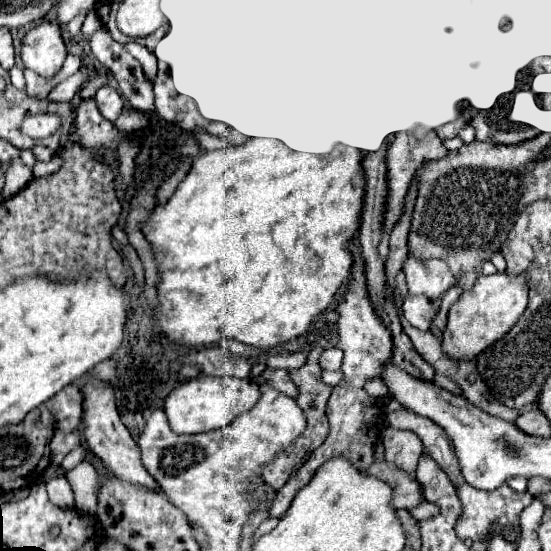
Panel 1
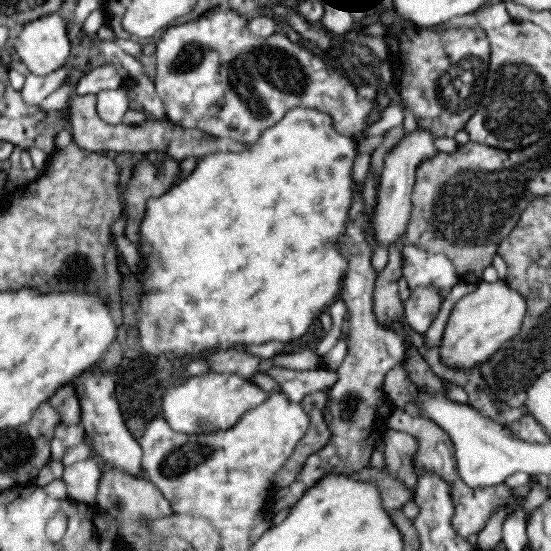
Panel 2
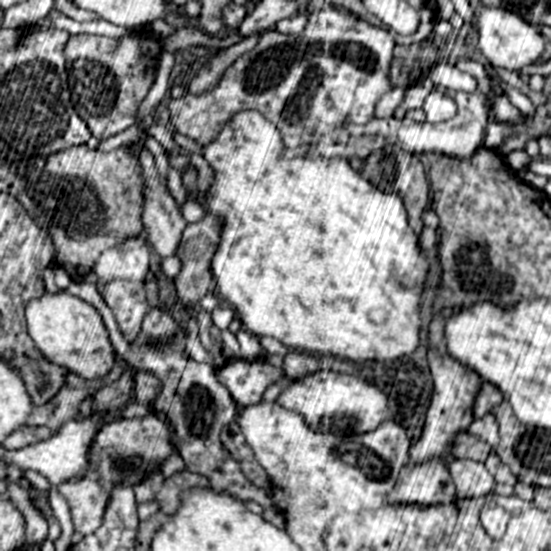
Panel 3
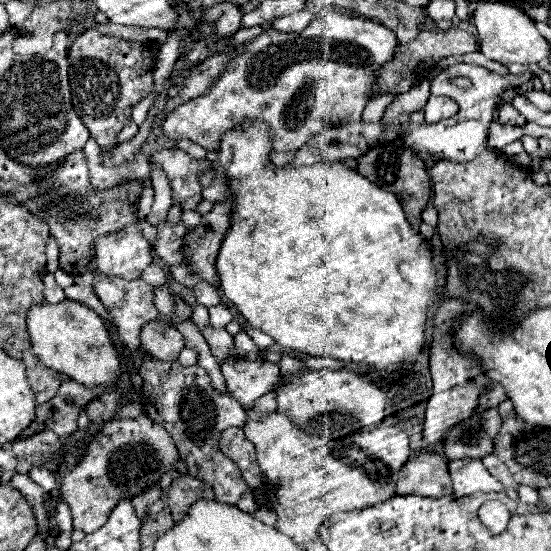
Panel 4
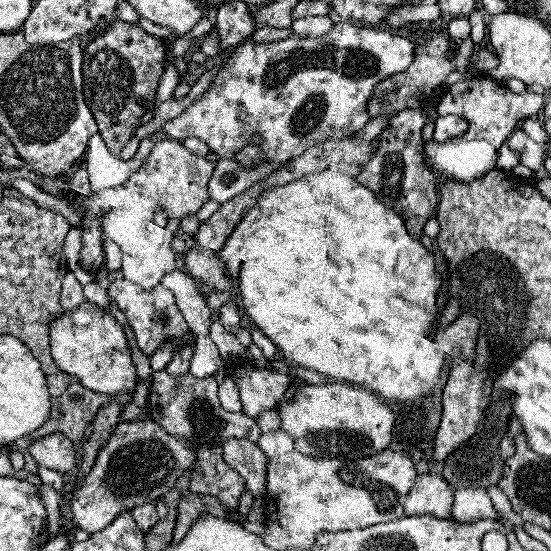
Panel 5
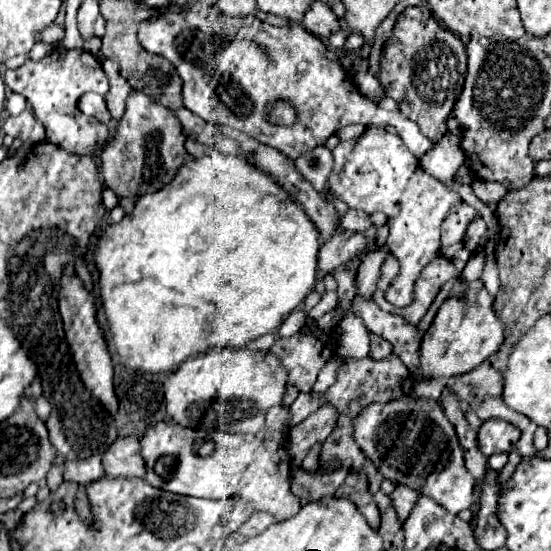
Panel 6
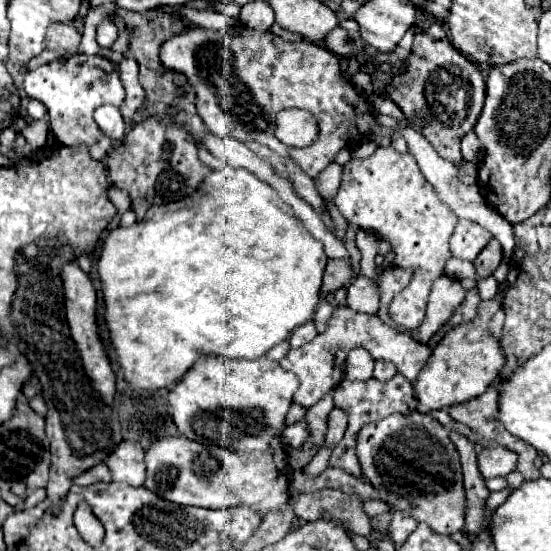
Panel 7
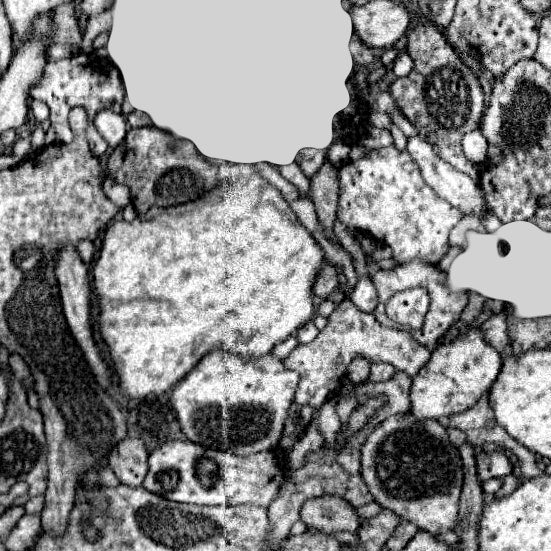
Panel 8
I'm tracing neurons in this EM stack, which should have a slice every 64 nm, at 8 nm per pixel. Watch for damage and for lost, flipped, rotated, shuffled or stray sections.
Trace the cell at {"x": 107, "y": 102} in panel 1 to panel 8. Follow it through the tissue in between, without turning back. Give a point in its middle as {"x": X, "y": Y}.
{"x": 111, "y": 126}

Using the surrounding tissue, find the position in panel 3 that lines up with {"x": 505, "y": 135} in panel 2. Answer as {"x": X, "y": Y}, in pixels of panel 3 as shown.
{"x": 45, "y": 135}

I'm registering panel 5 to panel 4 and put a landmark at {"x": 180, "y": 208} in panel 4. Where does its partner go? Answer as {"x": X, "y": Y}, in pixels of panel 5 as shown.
{"x": 183, "y": 205}

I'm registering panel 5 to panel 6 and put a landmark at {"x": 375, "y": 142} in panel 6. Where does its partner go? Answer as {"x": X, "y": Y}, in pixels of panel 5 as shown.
{"x": 169, "y": 156}

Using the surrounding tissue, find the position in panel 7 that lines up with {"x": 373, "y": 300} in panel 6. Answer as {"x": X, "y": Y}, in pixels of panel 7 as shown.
{"x": 380, "y": 318}

